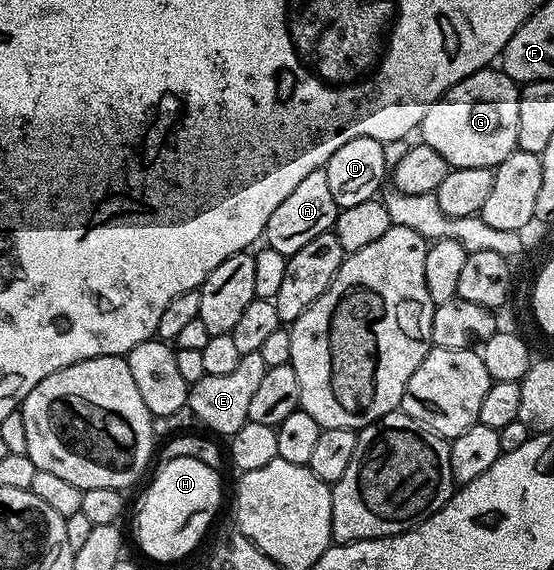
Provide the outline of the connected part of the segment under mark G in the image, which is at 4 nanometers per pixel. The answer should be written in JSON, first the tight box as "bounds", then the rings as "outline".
{"bounds":[421,69,520,168],"outline":[[[502,69],[473,72],[428,106],[421,127],[422,145],[441,152],[451,168],[492,168],[499,166],[519,145],[517,112],[520,87]]]}

